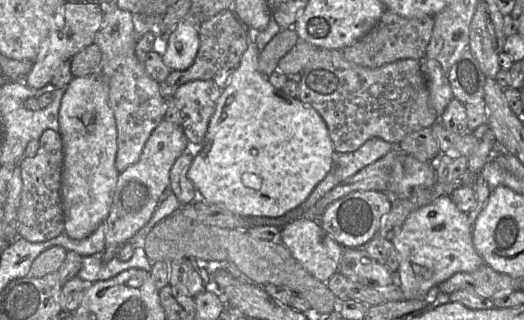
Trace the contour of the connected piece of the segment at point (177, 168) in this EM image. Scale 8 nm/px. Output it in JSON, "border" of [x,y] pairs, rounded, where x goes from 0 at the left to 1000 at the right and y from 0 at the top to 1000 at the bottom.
{"border":[[[365,459],[336,497],[324,531],[324,591],[347,644],[380,619],[374,588],[359,556],[359,531],[372,488],[372,472],[363,472]]]}

